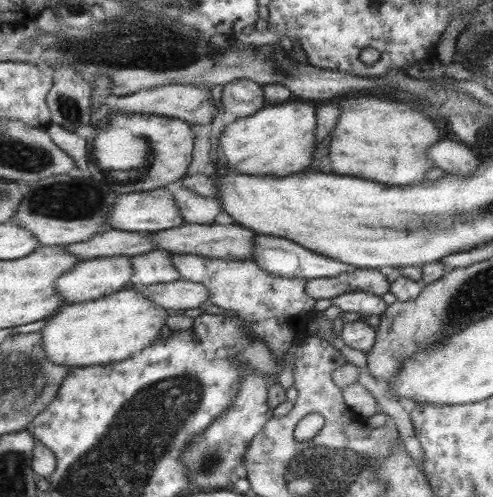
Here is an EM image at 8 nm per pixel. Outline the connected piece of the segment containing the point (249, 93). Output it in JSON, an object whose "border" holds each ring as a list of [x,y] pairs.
{"border":[[[243,78],[225,87],[222,102],[227,112],[244,118],[260,112],[270,105],[266,98],[265,85]]]}

